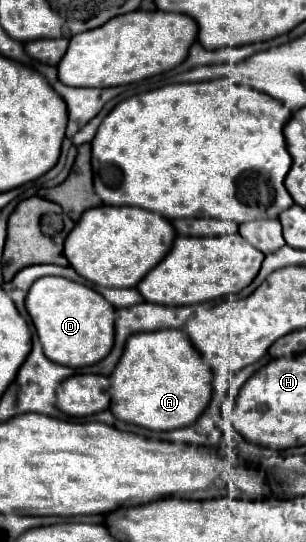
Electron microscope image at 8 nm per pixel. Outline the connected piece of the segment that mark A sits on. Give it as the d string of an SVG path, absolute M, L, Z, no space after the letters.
M180 329L136 333L110 375L110 411L116 419L150 431L172 431L192 425L210 401L212 369L200 359L188 335Z

